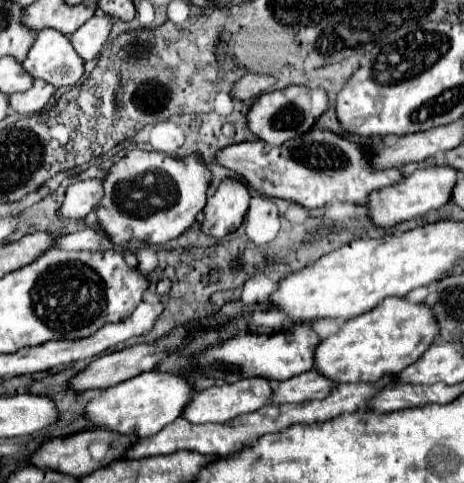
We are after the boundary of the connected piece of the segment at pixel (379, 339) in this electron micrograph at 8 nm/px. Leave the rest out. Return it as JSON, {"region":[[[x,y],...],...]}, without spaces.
{"region":[[[385,299],[365,315],[347,319],[335,335],[323,339],[313,349],[313,369],[337,383],[375,383],[419,359],[435,337],[437,329],[429,307],[405,299]]]}

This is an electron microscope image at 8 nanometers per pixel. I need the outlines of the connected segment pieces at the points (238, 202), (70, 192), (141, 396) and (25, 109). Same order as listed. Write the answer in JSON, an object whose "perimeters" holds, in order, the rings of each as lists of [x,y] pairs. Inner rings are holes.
{"perimeters":[[[[225,179],[217,191],[207,199],[203,209],[201,231],[215,239],[223,239],[225,235],[239,229],[245,211],[249,205],[249,191],[243,183]]],[[[87,179],[87,181],[75,181],[67,187],[65,199],[61,207],[57,209],[57,217],[61,221],[71,219],[85,219],[93,207],[103,197],[103,185],[99,179]]],[[[147,371],[129,381],[123,381],[119,385],[101,391],[101,395],[93,397],[85,405],[85,417],[97,427],[115,431],[119,435],[147,437],[155,435],[155,431],[161,431],[167,423],[173,423],[181,415],[189,399],[191,399],[189,383],[183,377],[171,373]]],[[[35,79],[33,87],[29,91],[9,95],[9,103],[17,113],[31,115],[31,113],[41,111],[53,93],[55,93],[55,87],[51,83],[47,83],[43,79]]]]}

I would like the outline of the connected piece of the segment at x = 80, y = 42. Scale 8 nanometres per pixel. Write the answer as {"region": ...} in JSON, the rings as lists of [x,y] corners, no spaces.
{"region":[[[97,11],[87,23],[83,23],[71,35],[71,43],[73,43],[75,51],[79,51],[79,55],[85,61],[95,59],[99,55],[99,51],[107,45],[107,37],[111,33],[113,23],[115,23],[115,19],[111,19],[103,11]]]}

